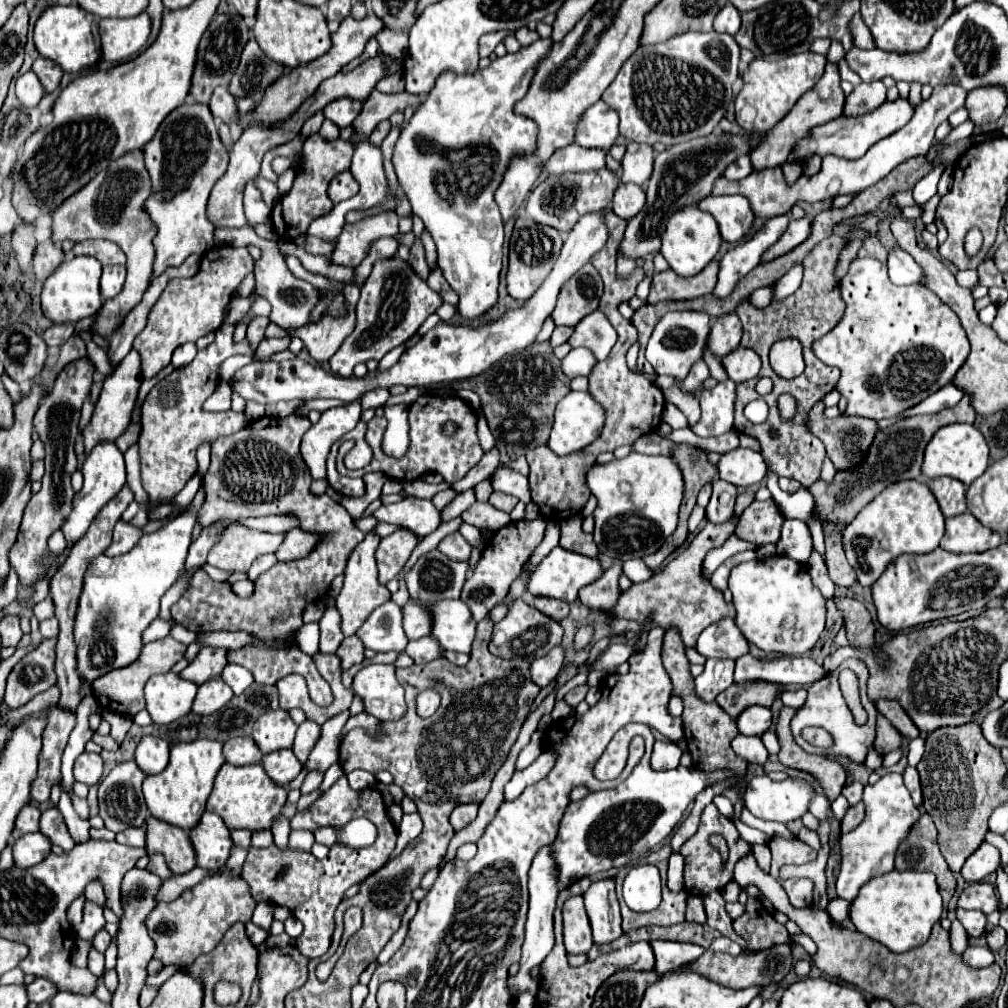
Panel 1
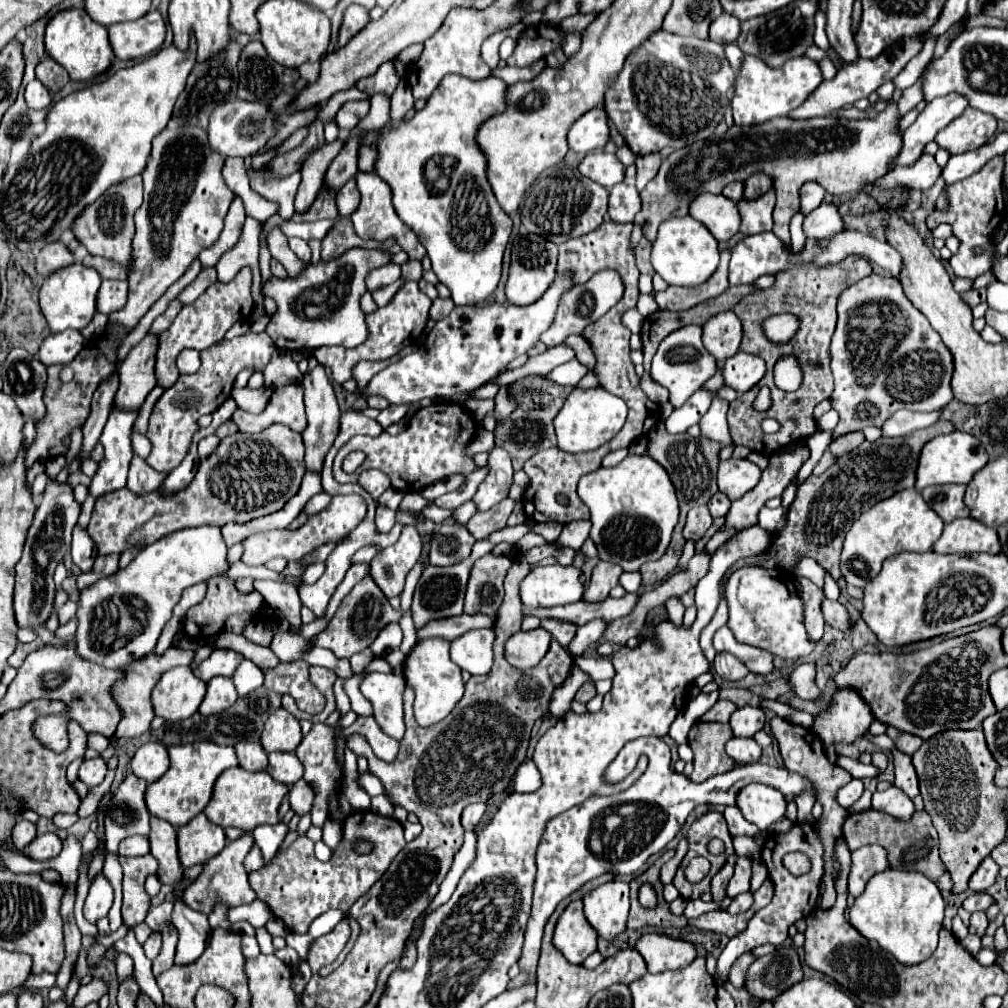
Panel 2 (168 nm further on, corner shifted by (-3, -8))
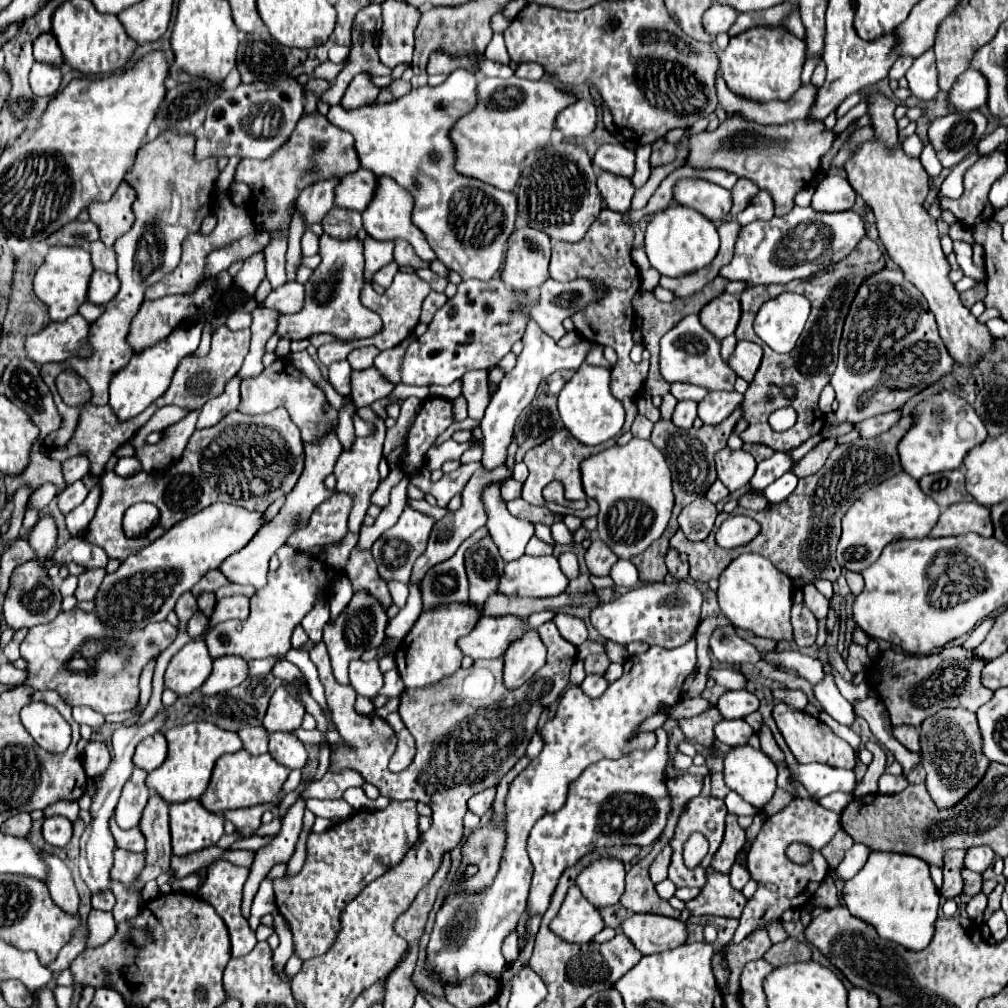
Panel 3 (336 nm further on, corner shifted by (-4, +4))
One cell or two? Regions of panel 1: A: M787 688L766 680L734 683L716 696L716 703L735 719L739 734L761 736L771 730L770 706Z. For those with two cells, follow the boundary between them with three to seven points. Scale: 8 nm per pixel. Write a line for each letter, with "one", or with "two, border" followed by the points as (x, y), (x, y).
A: two, border (769, 708), (759, 704), (751, 704), (736, 719)

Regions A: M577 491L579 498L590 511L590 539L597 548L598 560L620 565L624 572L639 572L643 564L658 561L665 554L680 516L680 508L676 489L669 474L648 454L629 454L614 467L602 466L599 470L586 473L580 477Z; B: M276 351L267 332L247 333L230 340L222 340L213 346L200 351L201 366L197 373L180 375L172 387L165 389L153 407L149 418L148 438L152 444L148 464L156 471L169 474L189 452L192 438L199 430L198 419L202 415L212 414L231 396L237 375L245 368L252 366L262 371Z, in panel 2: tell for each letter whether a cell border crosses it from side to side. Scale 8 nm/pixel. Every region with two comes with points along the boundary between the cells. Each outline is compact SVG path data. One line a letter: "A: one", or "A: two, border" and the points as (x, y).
A: one
B: one

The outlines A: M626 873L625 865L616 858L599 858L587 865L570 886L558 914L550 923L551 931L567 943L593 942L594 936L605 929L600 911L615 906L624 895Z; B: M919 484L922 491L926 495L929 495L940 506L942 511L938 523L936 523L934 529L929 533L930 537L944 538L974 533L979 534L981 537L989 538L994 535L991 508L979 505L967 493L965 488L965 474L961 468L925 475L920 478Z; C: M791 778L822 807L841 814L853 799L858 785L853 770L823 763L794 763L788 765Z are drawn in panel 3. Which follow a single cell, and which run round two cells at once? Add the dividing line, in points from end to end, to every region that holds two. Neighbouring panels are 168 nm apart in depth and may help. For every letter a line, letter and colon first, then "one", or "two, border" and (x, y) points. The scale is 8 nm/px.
A: two, border (575, 883), (579, 891), (599, 911)
B: two, border (972, 500), (955, 502), (942, 511)
C: two, border (852, 796), (837, 791), (830, 792), (817, 800)

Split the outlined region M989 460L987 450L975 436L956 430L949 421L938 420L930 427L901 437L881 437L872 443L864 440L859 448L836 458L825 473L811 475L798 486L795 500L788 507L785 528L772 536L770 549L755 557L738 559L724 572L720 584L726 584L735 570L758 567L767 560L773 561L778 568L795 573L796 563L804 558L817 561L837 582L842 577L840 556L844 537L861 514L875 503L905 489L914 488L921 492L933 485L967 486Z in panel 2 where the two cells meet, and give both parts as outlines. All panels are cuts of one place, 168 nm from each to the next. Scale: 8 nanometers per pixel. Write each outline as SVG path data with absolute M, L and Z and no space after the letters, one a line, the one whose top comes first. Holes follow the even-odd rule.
M936 421L924 429L918 429L901 437L881 437L872 443L863 441L859 448L853 449L836 458L822 475L811 475L795 492L786 514L786 524L782 532L771 538L770 549L755 557L738 559L724 572L720 584L726 584L729 576L745 567L758 567L767 560L773 561L778 568L795 573L796 563L800 559L812 558L817 561L836 582L841 578L840 556L843 540L851 524L871 509L875 503L884 501L898 491L914 488L916 469L921 448L931 439L955 431L949 421Z
M952 431L928 441L919 455L914 489L920 491L926 487L944 484L968 485L979 469L985 467L990 457L980 441L964 431Z

